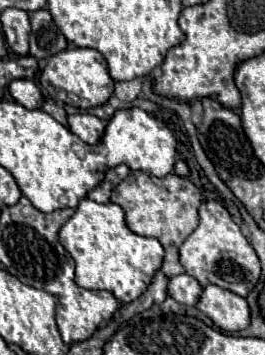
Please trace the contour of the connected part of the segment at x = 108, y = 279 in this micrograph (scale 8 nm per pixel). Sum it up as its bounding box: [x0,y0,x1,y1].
[59,198,165,304]

